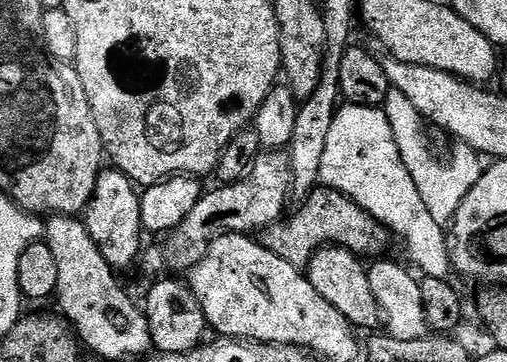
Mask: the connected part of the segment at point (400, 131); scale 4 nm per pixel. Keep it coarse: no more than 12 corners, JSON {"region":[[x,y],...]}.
{"region":[[390,86],[381,107],[403,165],[448,228],[485,170],[469,143],[449,167],[431,151],[428,124]]}

